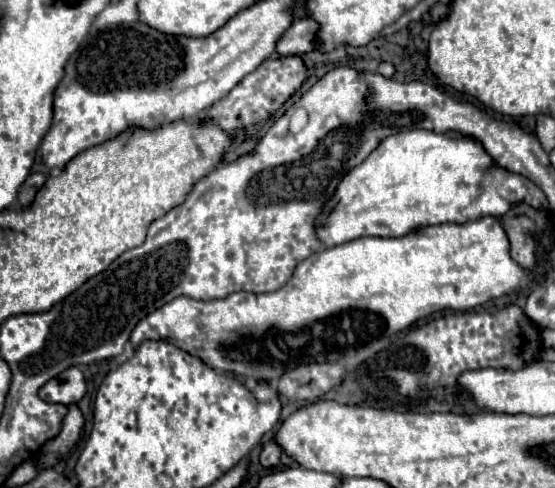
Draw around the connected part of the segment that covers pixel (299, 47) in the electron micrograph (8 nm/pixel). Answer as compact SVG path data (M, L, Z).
M304 17L290 25L290 29L278 39L276 53L278 55L302 55L314 49L314 33L318 25L316 21Z

